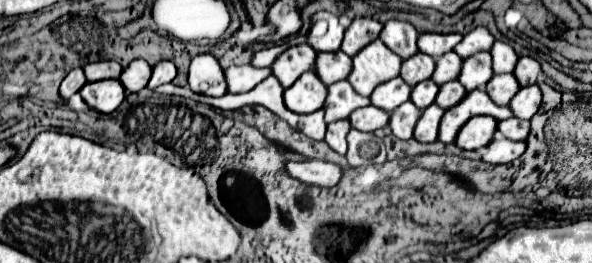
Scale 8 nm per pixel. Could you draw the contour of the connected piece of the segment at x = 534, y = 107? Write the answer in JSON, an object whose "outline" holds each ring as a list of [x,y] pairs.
{"outline":[[[534,84],[534,86],[522,88],[522,90],[512,98],[510,108],[514,110],[514,116],[516,116],[516,118],[530,120],[530,118],[540,110],[540,104],[542,104],[542,92],[540,92],[538,84]]]}

